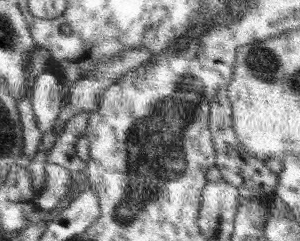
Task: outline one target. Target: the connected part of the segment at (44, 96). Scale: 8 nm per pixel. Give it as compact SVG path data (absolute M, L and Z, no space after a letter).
M43 72L34 79L30 102L34 116L42 134L53 132L62 104L62 85L57 84L58 77Z

